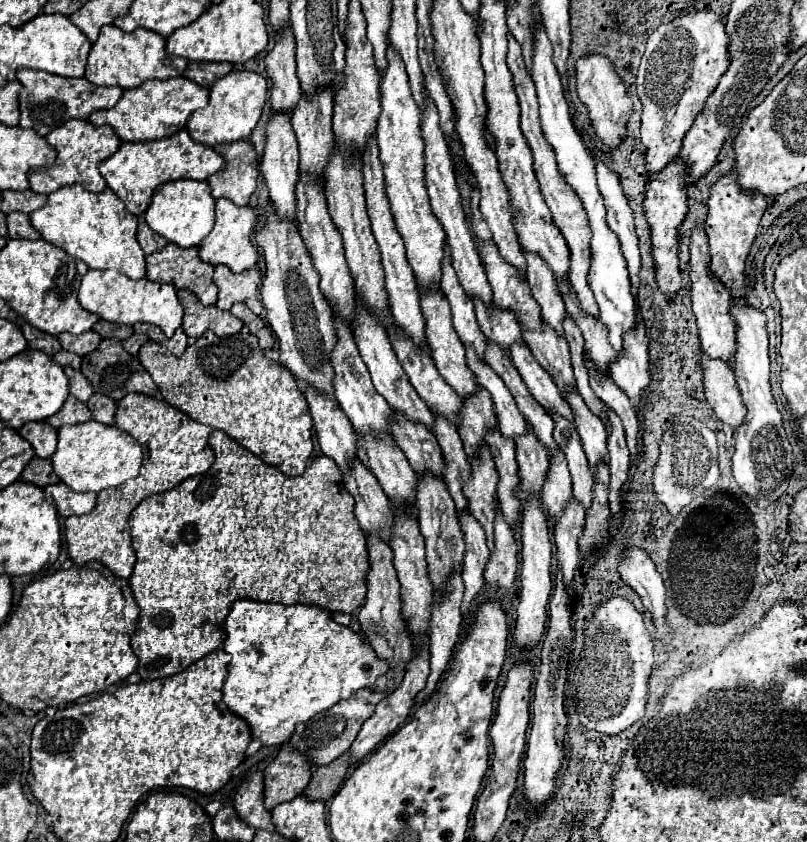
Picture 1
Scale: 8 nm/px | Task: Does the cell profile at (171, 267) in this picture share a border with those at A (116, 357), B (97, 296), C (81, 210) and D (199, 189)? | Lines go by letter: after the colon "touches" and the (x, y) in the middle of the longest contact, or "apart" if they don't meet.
A: apart
B: touches (162, 282)
C: touches (145, 266)
D: touches (182, 246)

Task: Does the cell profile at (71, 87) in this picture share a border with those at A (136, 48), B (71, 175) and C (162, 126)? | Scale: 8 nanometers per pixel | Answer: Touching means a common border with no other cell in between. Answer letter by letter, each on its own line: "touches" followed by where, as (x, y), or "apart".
A: touches (102, 86)
B: touches (65, 122)
C: touches (106, 108)

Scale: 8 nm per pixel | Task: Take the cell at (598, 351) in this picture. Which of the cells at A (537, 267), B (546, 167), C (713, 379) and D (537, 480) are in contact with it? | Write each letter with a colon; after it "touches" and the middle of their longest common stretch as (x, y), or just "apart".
A: touches (563, 301)
B: touches (580, 303)
C: apart
D: apart

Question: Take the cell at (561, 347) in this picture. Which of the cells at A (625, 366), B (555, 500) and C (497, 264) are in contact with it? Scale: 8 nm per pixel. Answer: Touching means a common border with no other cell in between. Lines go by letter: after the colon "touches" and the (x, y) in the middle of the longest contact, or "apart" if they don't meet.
A: apart
B: apart
C: touches (533, 329)

